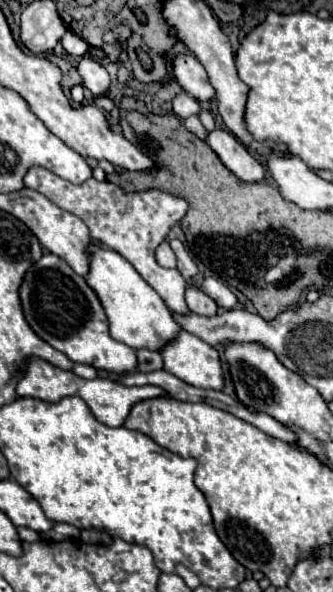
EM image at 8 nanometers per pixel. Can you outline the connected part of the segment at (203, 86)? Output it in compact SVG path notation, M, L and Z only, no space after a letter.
M177 55L173 59L173 75L177 83L197 101L209 103L215 97L215 89L209 83L205 67L193 55Z

